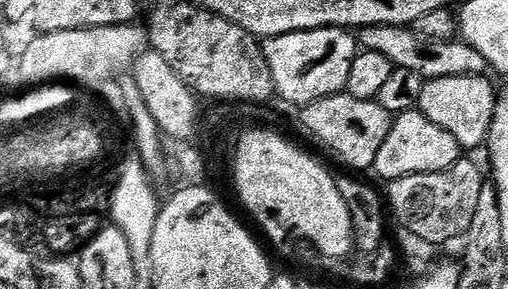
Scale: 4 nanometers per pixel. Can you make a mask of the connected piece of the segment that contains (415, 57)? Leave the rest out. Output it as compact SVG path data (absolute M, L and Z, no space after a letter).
M388 25L365 27L358 30L357 41L363 49L377 51L377 55L385 55L385 59L389 59L389 63L393 63L396 69L417 71L417 75L421 75L424 81L445 79L449 75L482 77L489 69L485 55L481 55L477 47L468 45L462 39L454 41L429 39L414 27L389 27Z

